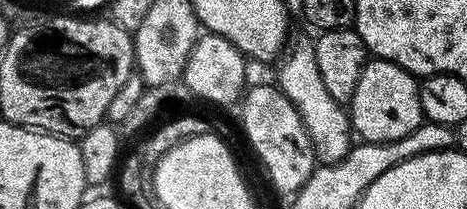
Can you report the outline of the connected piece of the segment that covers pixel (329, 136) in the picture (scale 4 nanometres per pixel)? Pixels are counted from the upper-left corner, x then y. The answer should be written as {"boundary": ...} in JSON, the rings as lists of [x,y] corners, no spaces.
{"boundary":[[[309,36],[298,37],[295,41],[293,38],[281,61],[282,66],[278,69],[276,85],[299,113],[310,136],[310,142],[314,145],[315,158],[323,165],[334,165],[342,161],[352,148],[350,115],[344,108],[343,102],[328,95],[328,87],[324,87],[324,79],[320,79],[320,67],[316,67],[313,40]]]}

